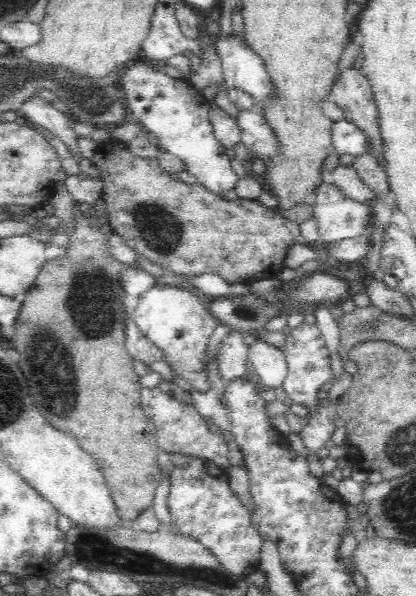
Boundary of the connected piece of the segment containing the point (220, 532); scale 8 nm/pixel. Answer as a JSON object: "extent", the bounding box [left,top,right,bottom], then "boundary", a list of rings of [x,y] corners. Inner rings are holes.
{"extent":[167,456,263,577],"boundary":[[[200,456],[188,457],[187,468],[175,468],[167,506],[171,522],[178,526],[183,536],[204,546],[231,575],[248,577],[259,570],[259,557],[263,539],[253,527],[251,513],[229,486],[228,472]]]}

